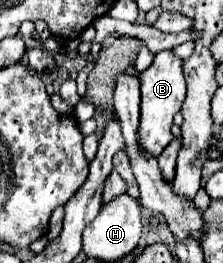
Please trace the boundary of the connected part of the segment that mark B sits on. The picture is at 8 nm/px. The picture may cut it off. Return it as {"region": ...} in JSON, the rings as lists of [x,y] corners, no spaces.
{"region":[[[161,51],[155,55],[155,61],[149,69],[145,69],[141,77],[141,117],[139,117],[139,147],[151,155],[159,157],[163,147],[171,143],[171,125],[173,115],[179,113],[181,103],[185,99],[185,77],[181,69],[181,59],[173,55],[173,51]]]}

